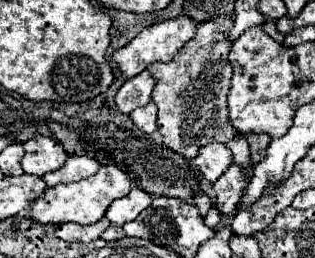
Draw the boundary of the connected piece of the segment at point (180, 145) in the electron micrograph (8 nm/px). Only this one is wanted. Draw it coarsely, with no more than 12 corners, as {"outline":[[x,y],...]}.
{"outline":[[232,21],[148,67],[162,143],[186,159],[236,135]]}

